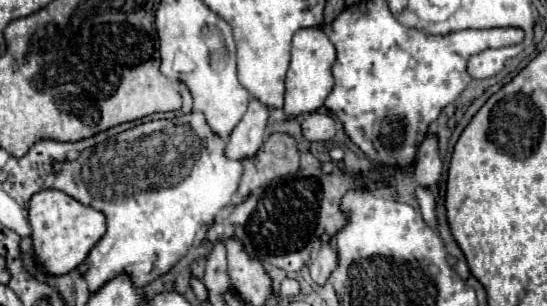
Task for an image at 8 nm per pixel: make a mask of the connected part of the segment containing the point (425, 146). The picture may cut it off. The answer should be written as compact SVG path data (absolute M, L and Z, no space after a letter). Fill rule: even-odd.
M430 133L418 149L414 179L418 181L418 185L434 187L440 179L440 173L442 173L442 161L438 155L438 135Z

